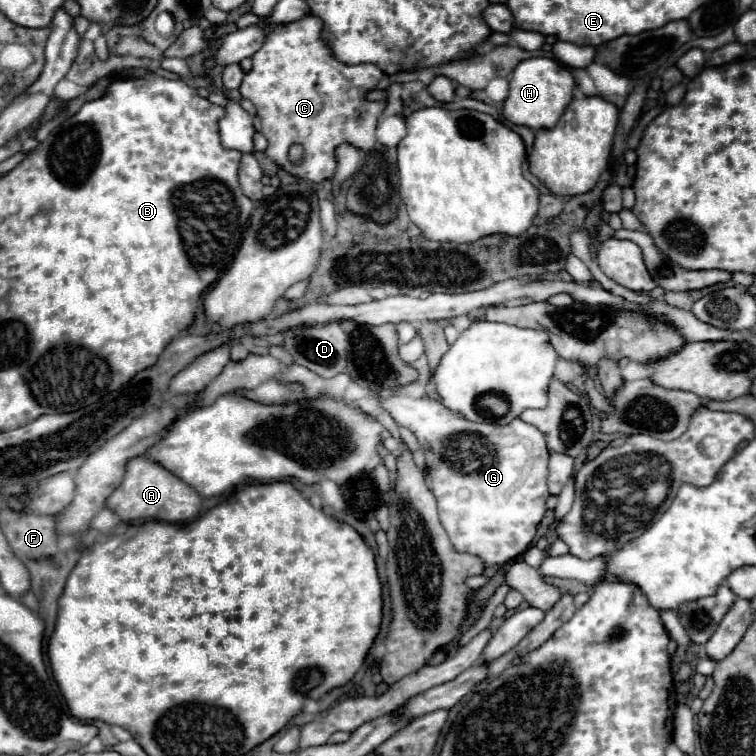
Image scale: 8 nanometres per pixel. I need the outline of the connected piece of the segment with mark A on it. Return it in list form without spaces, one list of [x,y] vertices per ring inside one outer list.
[[[141,455],[127,463],[125,477],[121,485],[109,495],[105,507],[111,509],[121,521],[157,519],[157,521],[167,521],[167,523],[179,523],[179,521],[191,521],[199,515],[201,497],[193,487],[187,487],[187,483],[171,475],[167,469],[159,467],[157,463]]]

